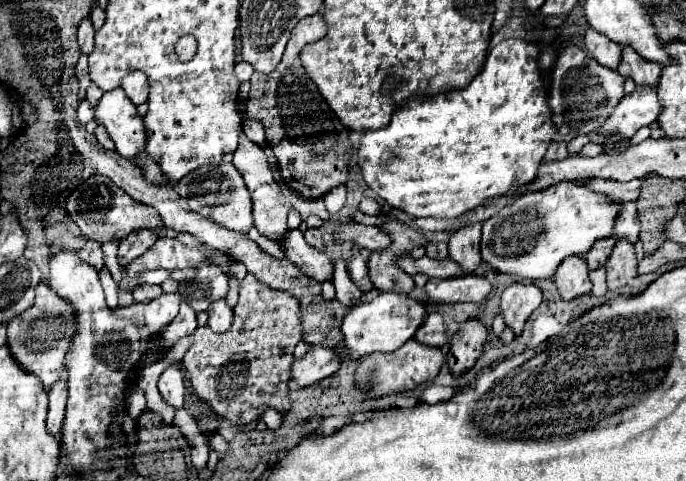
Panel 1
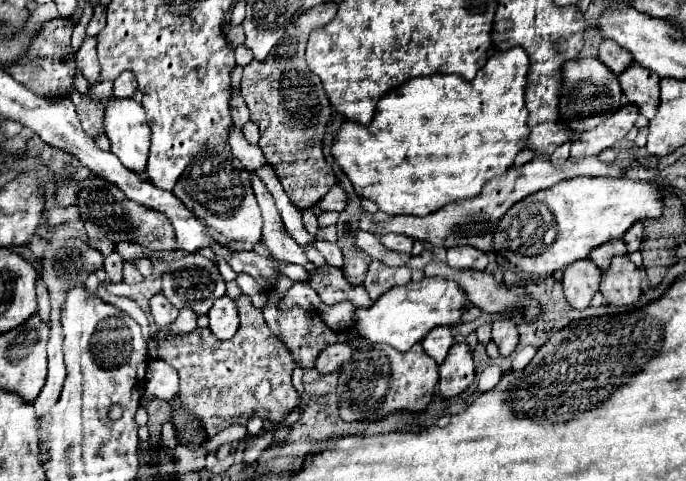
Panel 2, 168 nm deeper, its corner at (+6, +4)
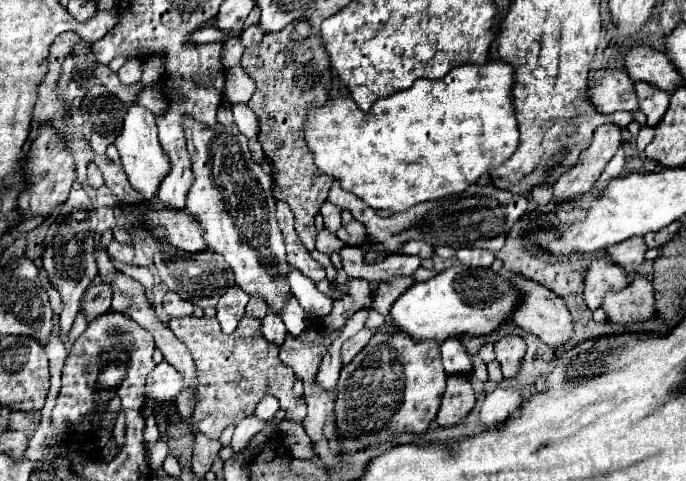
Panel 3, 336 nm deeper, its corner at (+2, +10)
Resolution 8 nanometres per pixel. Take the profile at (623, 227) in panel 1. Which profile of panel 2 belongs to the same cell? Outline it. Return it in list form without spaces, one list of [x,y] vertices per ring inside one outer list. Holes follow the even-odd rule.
[[[635,222],[633,228],[629,232],[625,232],[625,236],[623,236],[623,242],[629,246],[629,252],[639,250],[639,244],[643,240],[641,236],[643,236],[643,224],[641,222]]]

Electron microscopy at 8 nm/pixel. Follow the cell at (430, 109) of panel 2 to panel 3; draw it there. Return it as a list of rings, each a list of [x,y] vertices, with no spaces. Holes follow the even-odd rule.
[[[491,60],[491,62],[485,62],[485,64],[463,64],[463,66],[455,66],[441,80],[425,80],[425,78],[419,78],[419,80],[415,80],[415,84],[409,90],[403,90],[403,92],[397,92],[397,94],[393,94],[389,98],[377,100],[369,112],[359,110],[357,104],[353,102],[353,98],[349,98],[349,96],[345,96],[345,98],[343,96],[329,98],[323,106],[317,106],[317,104],[311,104],[309,106],[309,112],[305,114],[305,126],[303,126],[305,142],[307,142],[309,150],[313,152],[313,158],[315,158],[317,168],[321,172],[325,172],[327,176],[339,180],[341,188],[345,192],[355,194],[357,198],[361,198],[373,210],[403,212],[403,210],[407,210],[407,208],[411,208],[411,206],[415,206],[419,202],[427,202],[427,200],[435,200],[435,198],[441,198],[441,196],[449,196],[449,194],[463,192],[467,186],[475,184],[475,180],[481,174],[489,172],[491,166],[503,164],[515,152],[515,148],[519,144],[519,132],[517,132],[517,120],[515,120],[515,110],[513,110],[511,86],[513,86],[513,66],[507,64],[507,62],[501,62],[501,60],[497,60],[497,62]]]

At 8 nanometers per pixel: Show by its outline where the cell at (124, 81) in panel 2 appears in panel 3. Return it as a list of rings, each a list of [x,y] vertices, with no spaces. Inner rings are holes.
[[[129,58],[121,68],[119,68],[119,80],[123,84],[135,84],[141,80],[141,74],[143,74],[143,60],[139,58]]]

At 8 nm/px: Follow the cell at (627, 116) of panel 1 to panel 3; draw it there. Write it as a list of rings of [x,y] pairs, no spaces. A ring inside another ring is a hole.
[[[603,124],[597,128],[593,144],[581,152],[579,164],[571,168],[553,190],[553,204],[563,204],[565,200],[573,200],[583,196],[593,188],[597,178],[601,176],[607,162],[615,156],[621,146],[621,130],[615,124]]]

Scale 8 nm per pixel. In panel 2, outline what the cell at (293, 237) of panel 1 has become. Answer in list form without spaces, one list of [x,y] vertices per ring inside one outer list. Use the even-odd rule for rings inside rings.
[[[329,264],[315,268],[315,272],[309,272],[309,284],[317,290],[325,304],[337,304],[341,300],[349,300],[357,308],[371,304],[371,298],[363,286],[349,284],[341,268]]]

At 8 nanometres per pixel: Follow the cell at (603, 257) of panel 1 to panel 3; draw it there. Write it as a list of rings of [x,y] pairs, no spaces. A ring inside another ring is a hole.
[[[633,236],[621,244],[613,244],[613,248],[607,248],[607,252],[611,254],[611,260],[615,264],[619,264],[627,272],[633,272],[639,264],[645,262],[647,244],[643,238]]]

